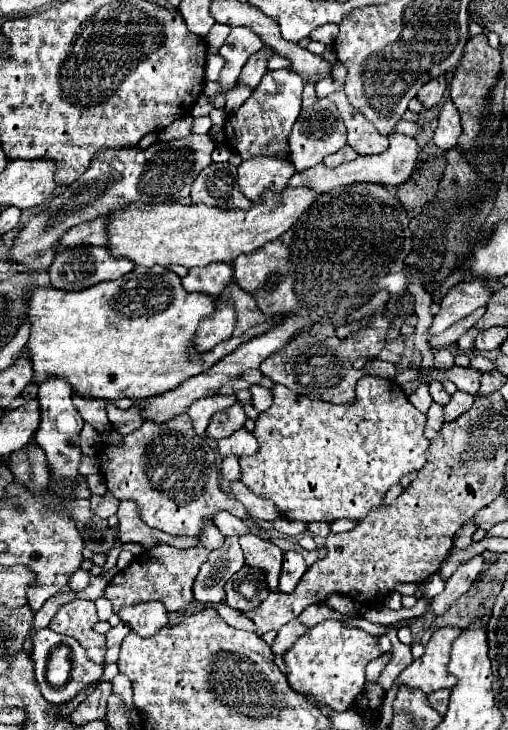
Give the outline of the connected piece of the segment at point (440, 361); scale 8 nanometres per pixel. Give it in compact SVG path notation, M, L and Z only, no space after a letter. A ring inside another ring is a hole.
M447 348L437 350L437 352L435 352L435 368L447 370L447 368L451 368L451 366L453 366L453 354L451 354Z

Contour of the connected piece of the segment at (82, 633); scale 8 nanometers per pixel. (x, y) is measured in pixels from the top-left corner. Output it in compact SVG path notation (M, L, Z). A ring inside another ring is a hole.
M73 600L65 604L49 622L53 632L75 638L95 664L105 664L105 636L93 630L97 622L95 604L89 600Z

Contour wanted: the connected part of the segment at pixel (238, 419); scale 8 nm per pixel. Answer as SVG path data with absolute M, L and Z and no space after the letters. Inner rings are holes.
M235 404L235 406L227 408L227 410L221 410L221 412L213 414L211 424L207 428L207 436L213 438L213 440L227 438L235 430L243 428L243 422L245 422L245 412L243 412L241 406Z

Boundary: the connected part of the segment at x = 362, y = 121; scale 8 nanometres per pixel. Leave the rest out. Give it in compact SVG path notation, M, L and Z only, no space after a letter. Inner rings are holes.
M343 64L333 70L333 78L339 82L341 88L337 92L331 92L329 100L341 112L341 118L343 118L347 134L349 134L349 146L353 146L353 150L357 150L359 154L381 154L385 150L385 146L389 146L389 136L381 134L373 126L373 122L369 122L345 98L345 92L343 92L343 86L345 86L345 68L343 68Z

